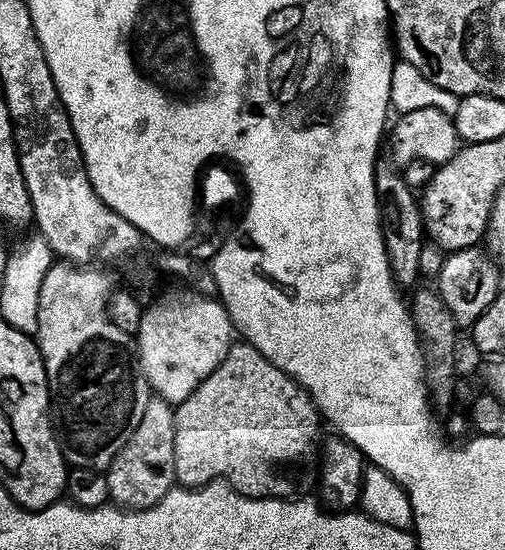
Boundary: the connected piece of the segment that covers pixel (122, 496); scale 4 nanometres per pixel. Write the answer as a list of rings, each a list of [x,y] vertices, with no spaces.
[[[158,397],[145,405],[145,413],[133,437],[125,441],[121,453],[113,457],[105,472],[109,481],[110,502],[129,511],[149,509],[176,486],[173,461],[173,433],[175,432],[175,407]]]

